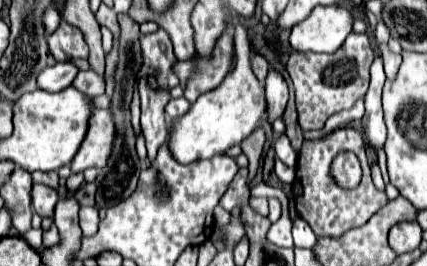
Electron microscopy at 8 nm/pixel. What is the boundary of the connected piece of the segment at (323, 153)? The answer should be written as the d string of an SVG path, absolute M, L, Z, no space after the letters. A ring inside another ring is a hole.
M336 129L322 139L306 139L296 161L296 179L294 179L294 201L298 215L312 227L316 235L338 237L348 229L364 225L382 205L386 205L386 193L380 193L370 177L370 163L366 157L364 135L356 129ZM338 151L354 151L362 163L362 181L356 189L344 191L330 179L330 161Z

